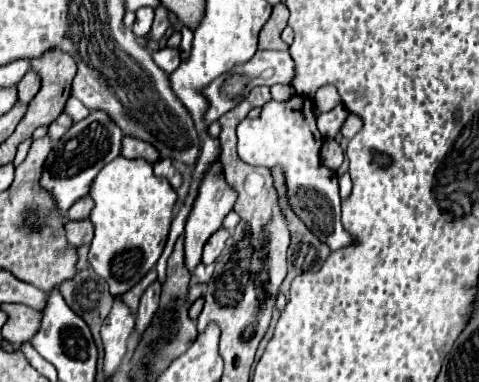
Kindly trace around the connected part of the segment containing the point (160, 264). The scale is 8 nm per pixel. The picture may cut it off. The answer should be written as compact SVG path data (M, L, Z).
M166 243L162 253L163 254L161 254L160 258L158 259L155 265L158 275L158 280L160 281L161 285L164 284L164 281L166 279L167 260L172 253L172 251L166 251Z

